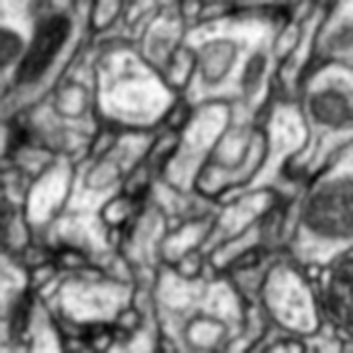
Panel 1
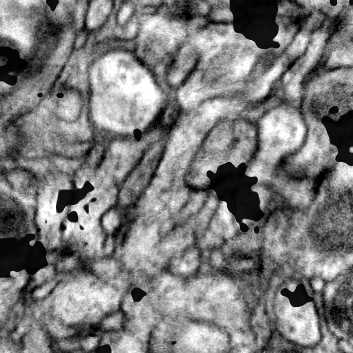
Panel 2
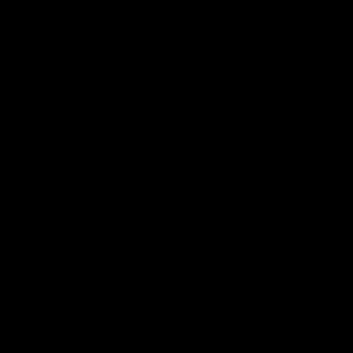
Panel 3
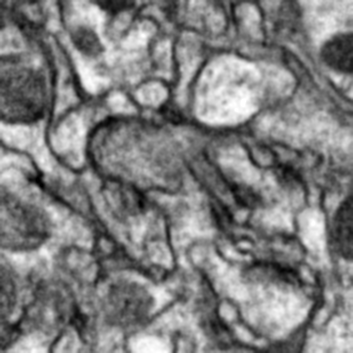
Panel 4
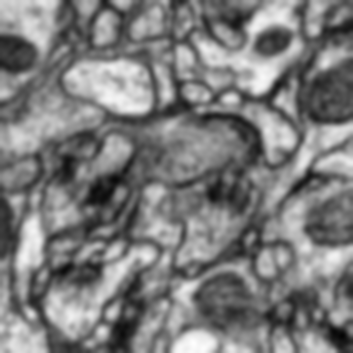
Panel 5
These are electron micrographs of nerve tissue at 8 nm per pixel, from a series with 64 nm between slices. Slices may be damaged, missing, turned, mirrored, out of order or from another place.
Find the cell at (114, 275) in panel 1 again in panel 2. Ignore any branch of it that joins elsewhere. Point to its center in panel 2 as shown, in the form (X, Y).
(108, 269)

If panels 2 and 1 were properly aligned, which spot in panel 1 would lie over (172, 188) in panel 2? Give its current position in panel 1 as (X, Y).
(181, 187)

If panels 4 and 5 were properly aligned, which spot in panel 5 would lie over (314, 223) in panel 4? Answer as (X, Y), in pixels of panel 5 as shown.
(33, 221)

